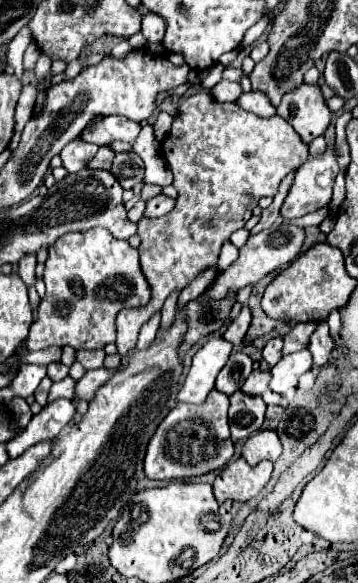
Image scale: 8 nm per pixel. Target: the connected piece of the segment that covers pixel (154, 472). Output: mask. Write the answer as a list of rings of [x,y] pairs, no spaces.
[[[213,389],[203,405],[177,403],[175,409],[161,421],[155,435],[147,445],[145,475],[157,481],[169,481],[177,477],[195,477],[215,469],[221,469],[233,457],[233,441],[227,425],[229,397]]]

